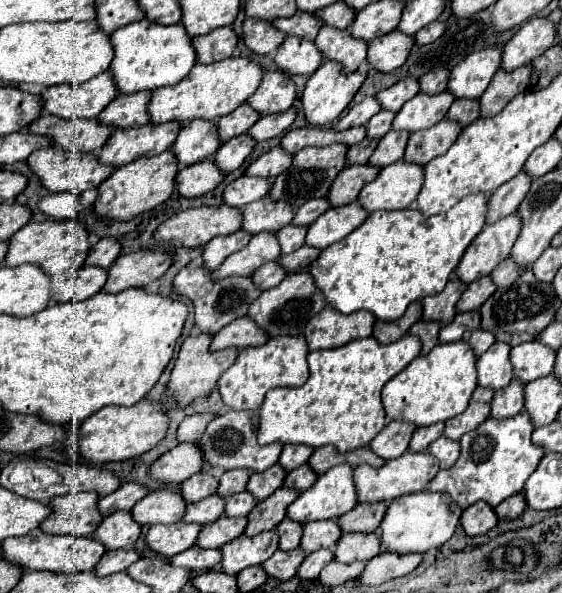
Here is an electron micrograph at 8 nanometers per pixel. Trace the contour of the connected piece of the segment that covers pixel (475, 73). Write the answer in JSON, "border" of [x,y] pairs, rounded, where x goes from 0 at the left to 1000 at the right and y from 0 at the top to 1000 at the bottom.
{"border":[[[870,79],[831,93],[813,113],[802,116],[795,153],[813,167],[849,167],[867,150],[874,130],[888,116],[891,83]]]}

